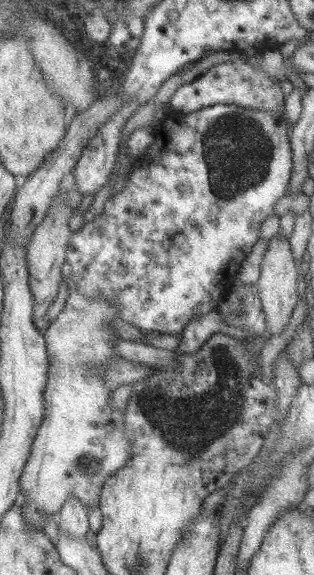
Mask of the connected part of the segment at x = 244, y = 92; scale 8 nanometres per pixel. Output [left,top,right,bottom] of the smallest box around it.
[169,54,286,115]

